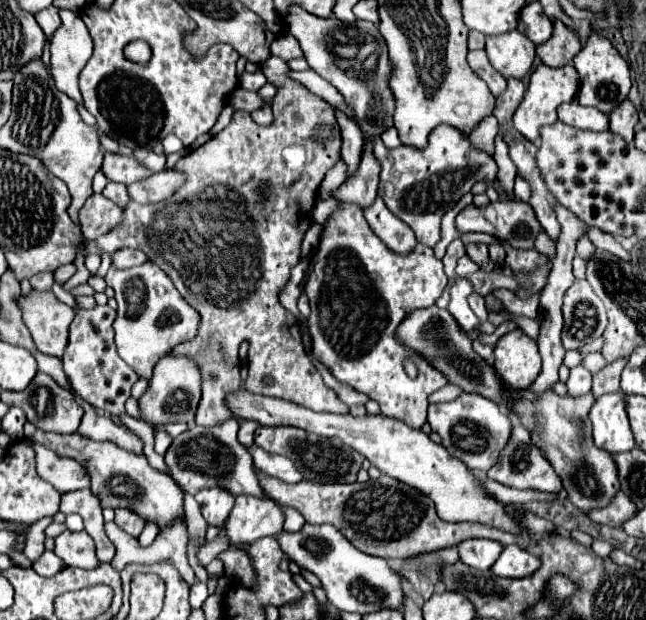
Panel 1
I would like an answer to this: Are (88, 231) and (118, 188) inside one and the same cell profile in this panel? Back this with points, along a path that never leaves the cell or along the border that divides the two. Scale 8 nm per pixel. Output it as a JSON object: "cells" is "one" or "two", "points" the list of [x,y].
{"cells":"two","points":[[102,194],[104,195],[104,197],[107,197],[108,199],[110,199],[110,201],[117,203],[120,207],[123,208]]}

